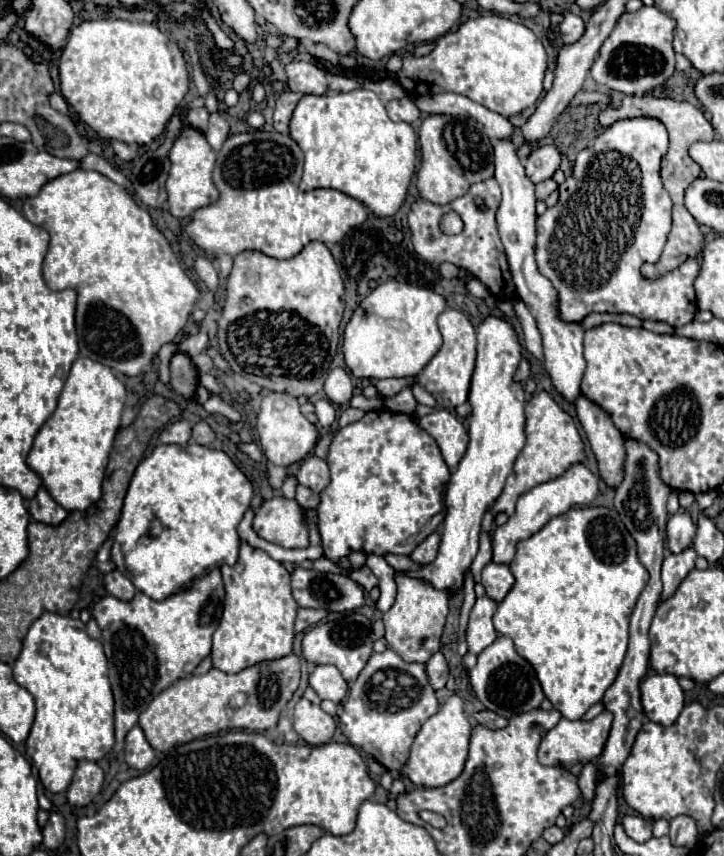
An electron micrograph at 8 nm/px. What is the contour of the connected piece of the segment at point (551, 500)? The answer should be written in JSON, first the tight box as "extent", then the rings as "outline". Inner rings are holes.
{"extent":[491,463,599,565],"outline":[[[577,463],[577,465],[569,467],[561,477],[545,481],[545,483],[533,487],[531,491],[523,493],[519,497],[517,509],[509,517],[509,521],[505,525],[497,527],[493,531],[493,535],[491,535],[491,547],[493,547],[493,559],[491,561],[493,563],[501,563],[501,565],[509,565],[513,561],[517,541],[535,535],[549,519],[553,519],[557,515],[563,515],[571,507],[589,505],[597,497],[597,493],[599,493],[599,489],[597,489],[597,477],[583,463]]]}

